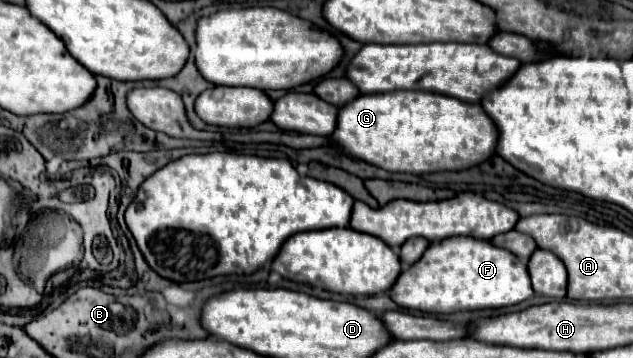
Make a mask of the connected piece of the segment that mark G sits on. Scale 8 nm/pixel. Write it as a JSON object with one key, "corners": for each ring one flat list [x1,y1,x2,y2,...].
{"corners":[[388,91,358,95,338,109,338,121,332,137,354,157,392,173,460,171,486,161,494,153,494,123,482,115,482,107,478,107,478,103,466,103,458,101,456,97,430,91]]}

